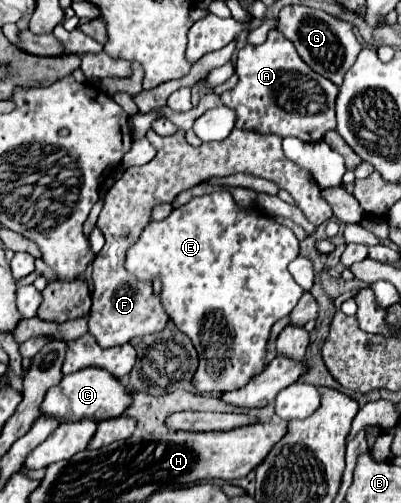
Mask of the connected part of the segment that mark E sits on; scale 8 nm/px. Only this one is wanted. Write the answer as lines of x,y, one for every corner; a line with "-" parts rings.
214,191
194,197
162,221
150,221
138,241
126,251
124,267
138,281
162,281
162,307
170,321
192,339
200,357
198,373
192,377
194,387
198,391
224,393
244,387
252,375
264,369
262,361
272,325
286,317
304,293
286,269
298,257
298,251
298,239
288,227
276,223
254,205
238,207
228,191

